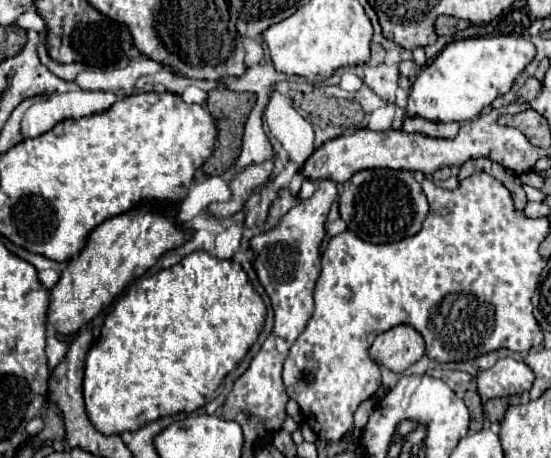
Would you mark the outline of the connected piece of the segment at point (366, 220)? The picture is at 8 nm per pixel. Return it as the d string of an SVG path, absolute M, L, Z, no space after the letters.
M361 170L353 174L341 192L339 212L347 228L361 240L373 244L397 242L409 238L421 230L421 224L427 216L427 198L421 190L421 184L407 170Z

